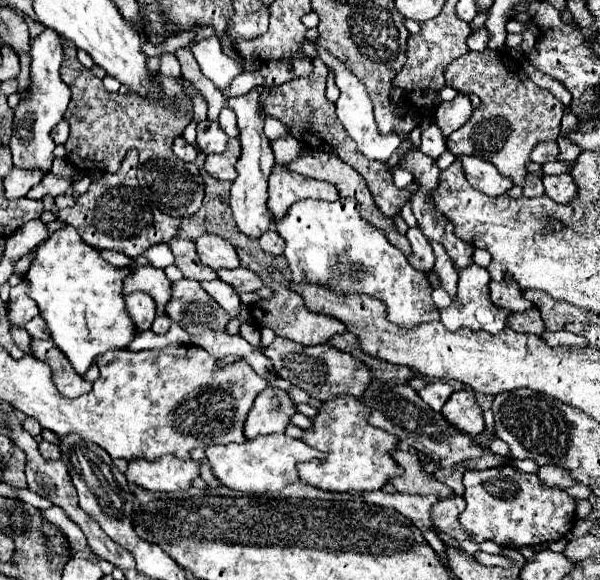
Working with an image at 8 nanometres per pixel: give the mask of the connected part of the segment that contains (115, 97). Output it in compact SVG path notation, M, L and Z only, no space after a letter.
M72 42L64 44L64 62L62 62L60 76L64 78L64 82L68 82L68 86L72 90L72 98L70 98L70 104L66 110L66 122L70 124L70 136L64 144L68 162L80 172L92 170L92 168L98 168L102 172L116 172L120 168L120 162L124 160L126 152L130 148L136 148L140 152L138 182L148 192L152 202L156 202L156 206L170 216L186 216L186 212L196 212L196 206L200 206L202 196L204 196L202 176L200 176L196 164L182 162L172 152L174 138L180 136L184 132L184 128L188 126L188 124L184 124L184 118L176 118L174 114L168 114L168 110L164 110L164 106L148 106L148 102L144 102L144 98L140 98L140 94L108 92L102 86L102 80L96 78L88 68L84 68L80 64L80 60L76 56L76 46L72 46Z

